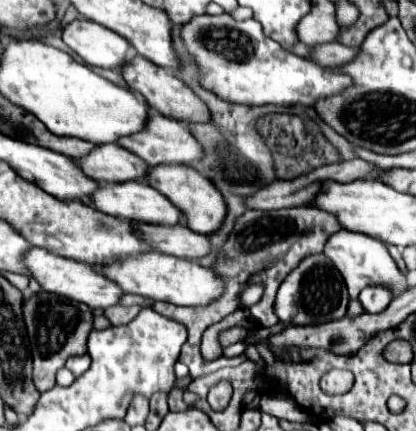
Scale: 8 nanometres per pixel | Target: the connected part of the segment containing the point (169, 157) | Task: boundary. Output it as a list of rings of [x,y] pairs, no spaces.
[[[151,109],[151,123],[147,123],[143,131],[137,131],[127,139],[119,139],[119,147],[125,147],[127,151],[135,151],[135,155],[139,155],[149,167],[155,167],[161,163],[191,163],[203,155],[199,143],[181,121],[167,119],[153,109]]]

